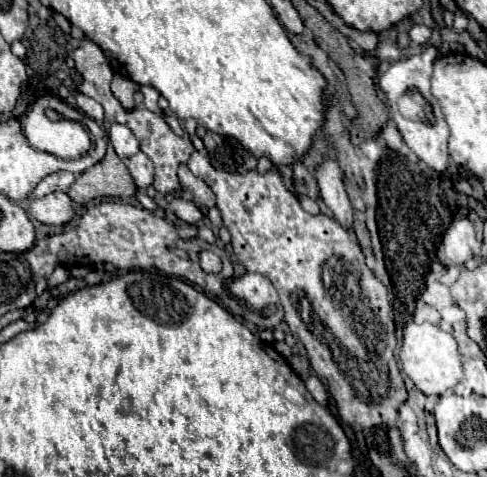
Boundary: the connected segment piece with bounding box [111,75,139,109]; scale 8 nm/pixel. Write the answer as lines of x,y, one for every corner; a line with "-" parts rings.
115,77
115,81
111,83
111,91
113,91
113,95
121,101
121,105
125,107
125,109
133,109
135,105
133,105
133,91
137,89
139,85
137,83
133,83
133,81
129,81
129,79
125,79
125,77

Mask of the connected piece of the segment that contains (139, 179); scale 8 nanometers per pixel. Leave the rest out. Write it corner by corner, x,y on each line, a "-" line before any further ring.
135,153
127,161
127,169
139,189
147,189
153,183
153,161
145,153

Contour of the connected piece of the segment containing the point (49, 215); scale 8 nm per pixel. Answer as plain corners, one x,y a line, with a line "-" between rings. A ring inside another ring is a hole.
49,193
41,199
33,199
29,213
45,225
65,225
73,217
73,207
67,193

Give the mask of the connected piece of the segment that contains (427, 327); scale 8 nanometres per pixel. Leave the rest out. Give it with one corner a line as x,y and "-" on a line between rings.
411,323
405,329
399,359
401,359
403,371
409,375
409,379
423,395
441,395
447,389
453,389
463,379
461,355
457,351
455,337
431,323
421,323
421,325

